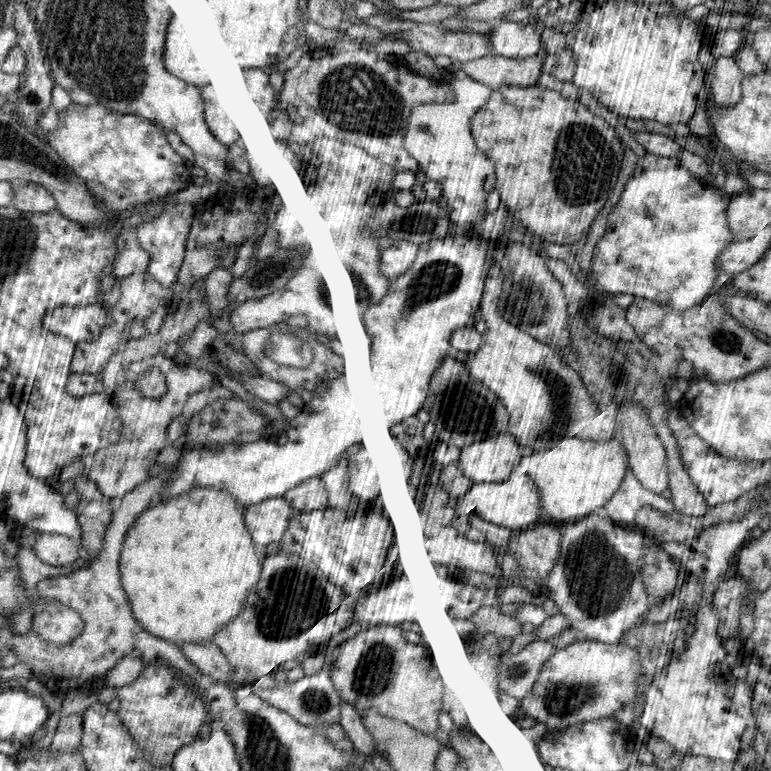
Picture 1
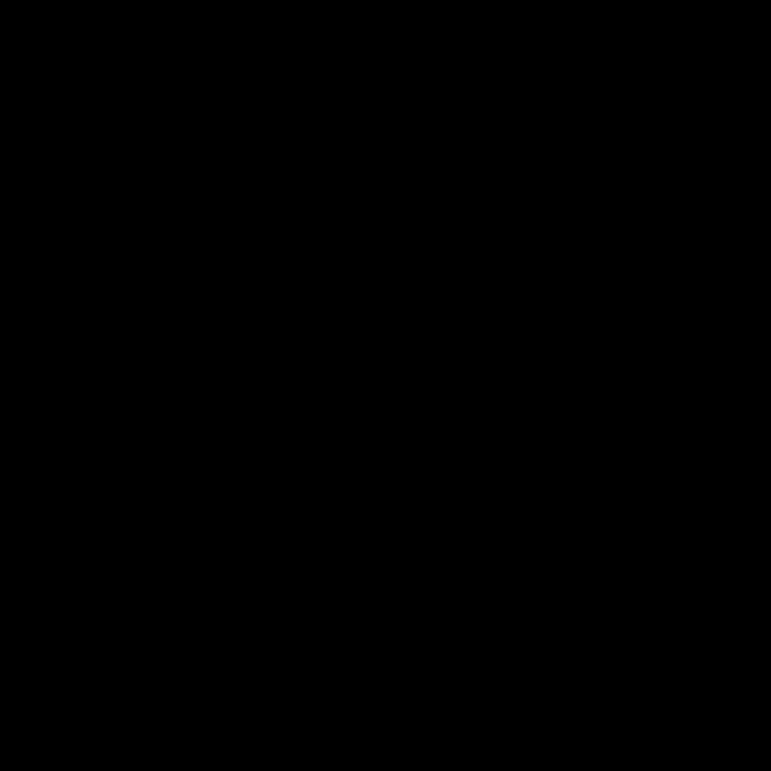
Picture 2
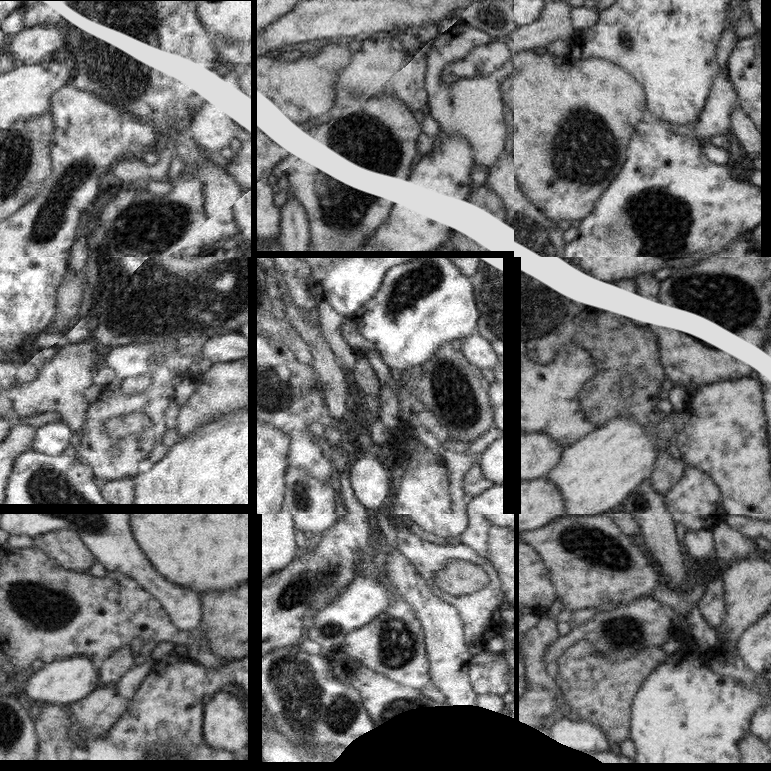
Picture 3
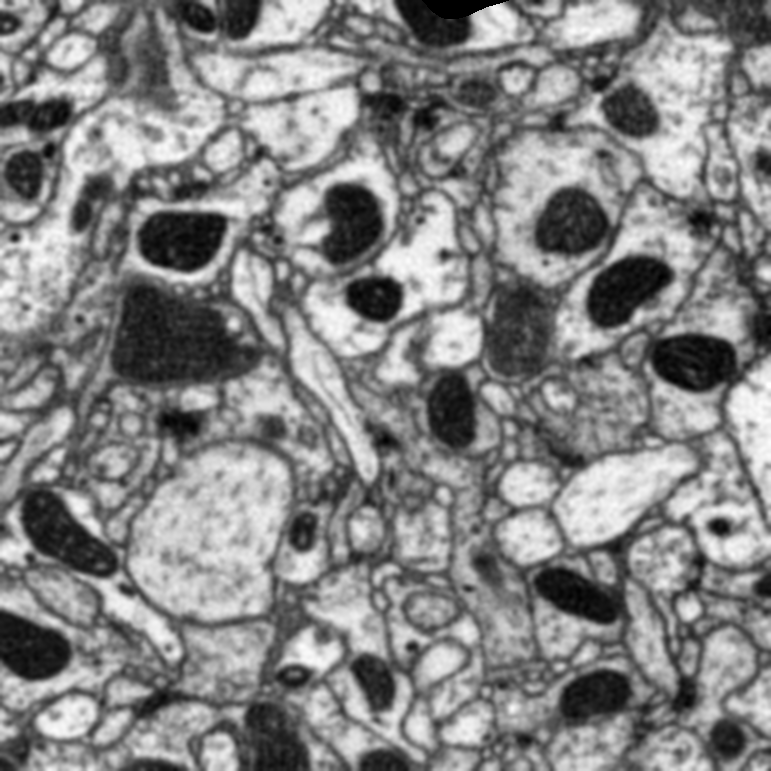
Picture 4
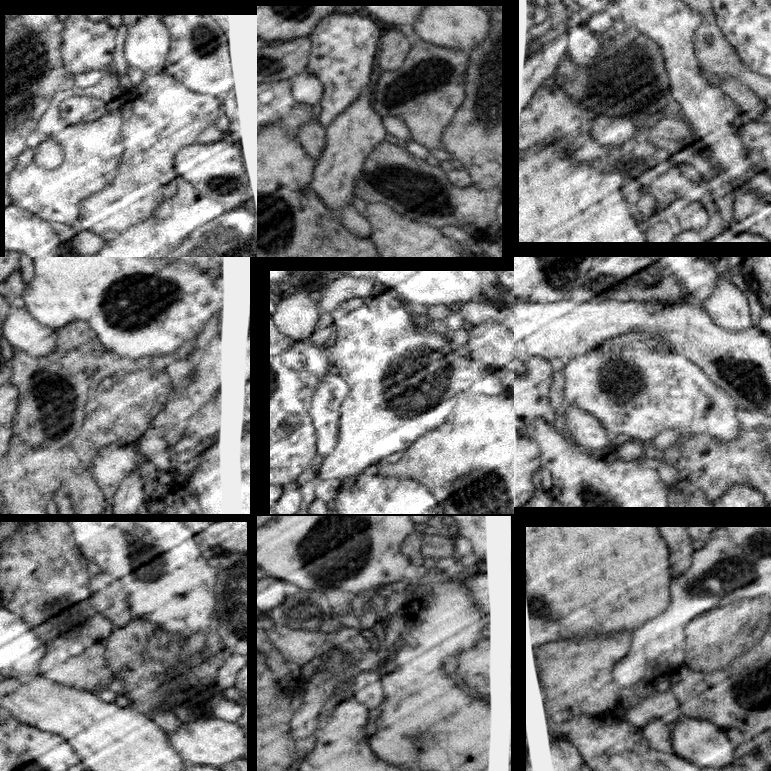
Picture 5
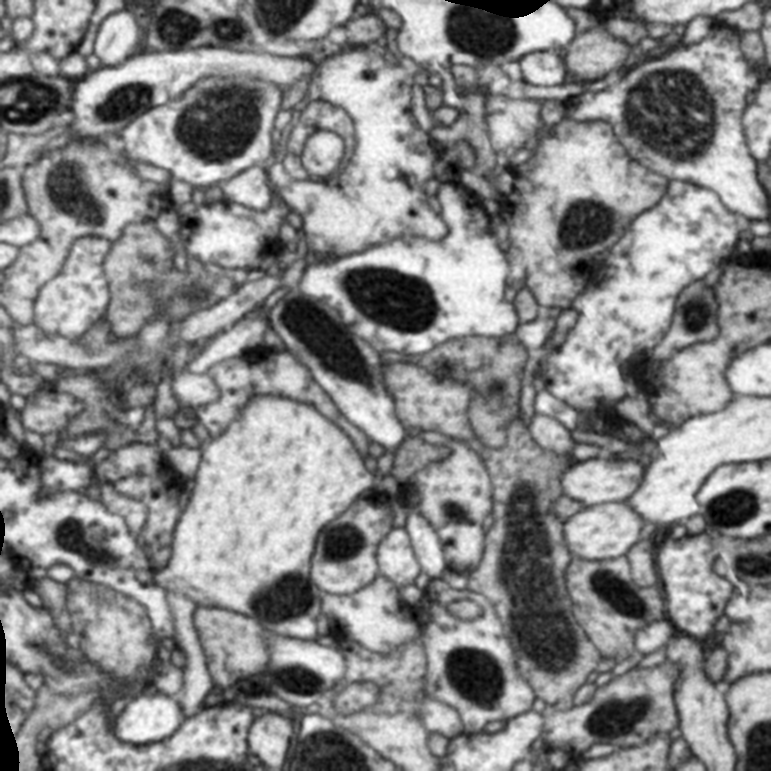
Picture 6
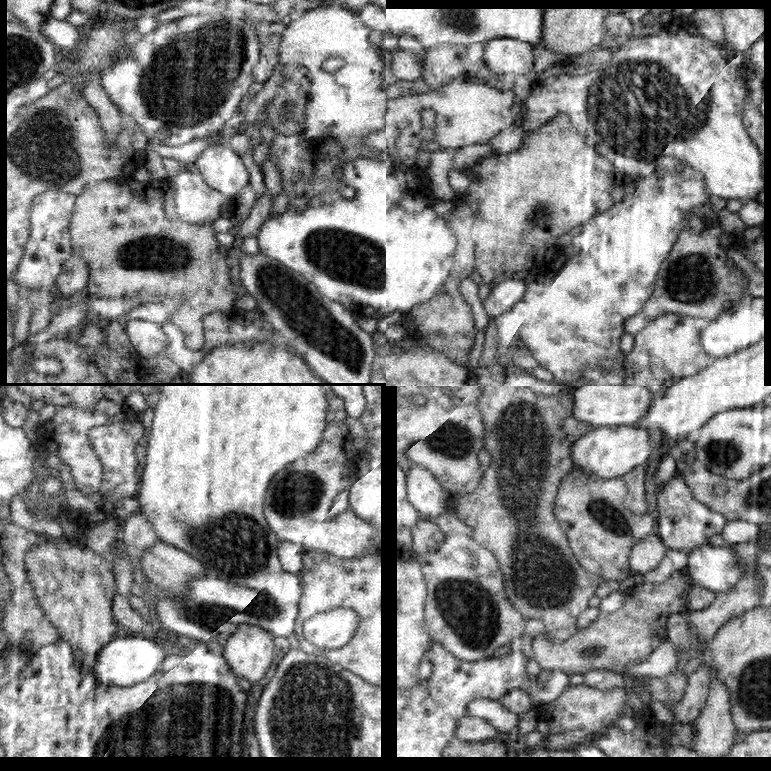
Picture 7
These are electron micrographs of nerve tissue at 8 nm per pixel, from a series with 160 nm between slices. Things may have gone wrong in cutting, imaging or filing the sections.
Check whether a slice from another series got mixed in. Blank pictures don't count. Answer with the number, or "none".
none

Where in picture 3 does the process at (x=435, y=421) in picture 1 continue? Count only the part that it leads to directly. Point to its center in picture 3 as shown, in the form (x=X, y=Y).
(x=457, y=394)

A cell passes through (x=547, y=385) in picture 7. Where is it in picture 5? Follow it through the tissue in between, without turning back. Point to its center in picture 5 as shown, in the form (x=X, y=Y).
(x=0, y=411)

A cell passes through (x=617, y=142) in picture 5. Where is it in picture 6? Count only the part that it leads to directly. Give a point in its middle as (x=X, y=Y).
(x=192, y=391)

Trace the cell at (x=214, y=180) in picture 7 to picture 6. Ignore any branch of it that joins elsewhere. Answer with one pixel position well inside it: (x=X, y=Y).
(x=252, y=188)

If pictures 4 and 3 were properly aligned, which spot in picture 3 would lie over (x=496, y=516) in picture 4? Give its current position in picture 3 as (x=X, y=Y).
(x=494, y=486)

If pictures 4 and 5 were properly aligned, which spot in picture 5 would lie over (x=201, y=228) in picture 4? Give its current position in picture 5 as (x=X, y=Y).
(x=601, y=492)

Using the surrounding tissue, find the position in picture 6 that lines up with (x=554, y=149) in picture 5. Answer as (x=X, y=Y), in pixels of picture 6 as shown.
(x=280, y=422)

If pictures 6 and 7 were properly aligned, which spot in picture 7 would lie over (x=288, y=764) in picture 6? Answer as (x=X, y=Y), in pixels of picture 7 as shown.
(x=265, y=691)

